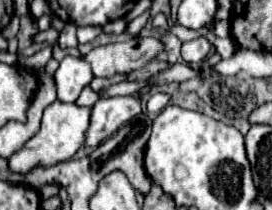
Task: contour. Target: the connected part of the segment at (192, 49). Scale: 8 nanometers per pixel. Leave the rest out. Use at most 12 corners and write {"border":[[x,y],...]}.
{"border":[[199,39],[183,43],[181,57],[195,65],[209,51],[209,41]]}

